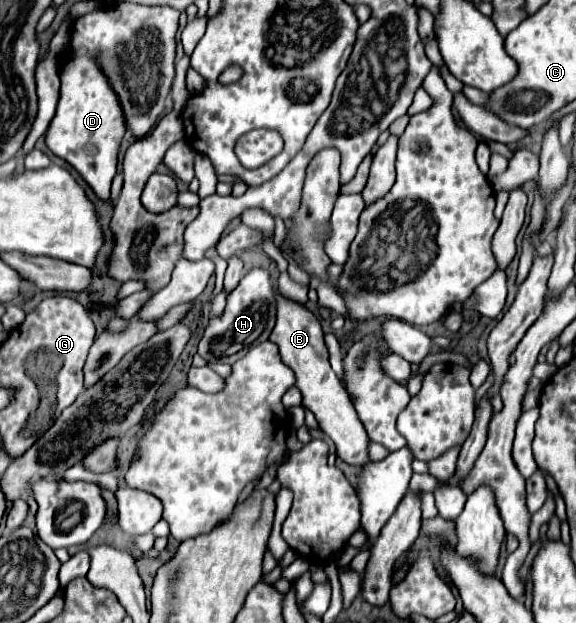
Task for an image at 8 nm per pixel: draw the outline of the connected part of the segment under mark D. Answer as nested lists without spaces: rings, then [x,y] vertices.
[[[79,53],[61,71],[61,97],[45,133],[45,145],[85,179],[97,199],[107,201],[113,177],[117,175],[117,155],[123,135],[125,119],[117,95],[109,87],[95,57],[91,53]]]

